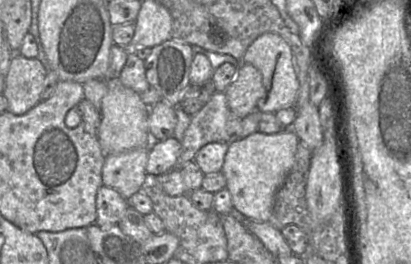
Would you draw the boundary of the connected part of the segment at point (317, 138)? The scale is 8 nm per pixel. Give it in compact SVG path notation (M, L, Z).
M310 101L302 103L292 124L292 130L301 142L307 144L313 154L313 150L319 147L323 141L318 107Z

